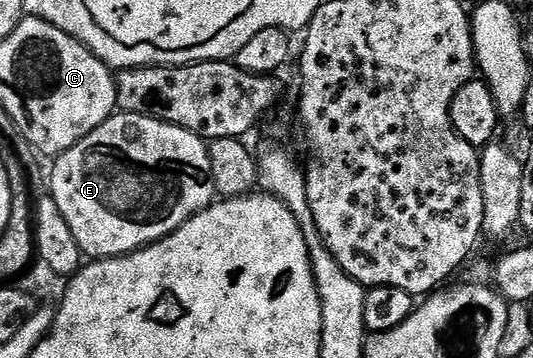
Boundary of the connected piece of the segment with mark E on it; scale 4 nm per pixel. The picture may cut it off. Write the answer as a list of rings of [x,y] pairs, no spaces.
[[[116,112],[110,118],[106,118],[96,130],[89,132],[89,136],[85,136],[80,142],[73,144],[73,148],[69,148],[64,154],[54,159],[55,167],[51,170],[49,196],[55,201],[57,208],[61,208],[61,216],[65,216],[69,228],[73,228],[73,236],[77,240],[79,249],[88,259],[120,258],[123,254],[132,254],[134,250],[142,250],[143,247],[169,236],[174,230],[181,228],[181,224],[185,224],[195,214],[201,213],[216,201],[217,195],[215,186],[211,182],[211,165],[207,148],[208,143],[204,139],[198,138],[193,132],[180,126],[162,122],[159,118]]]

